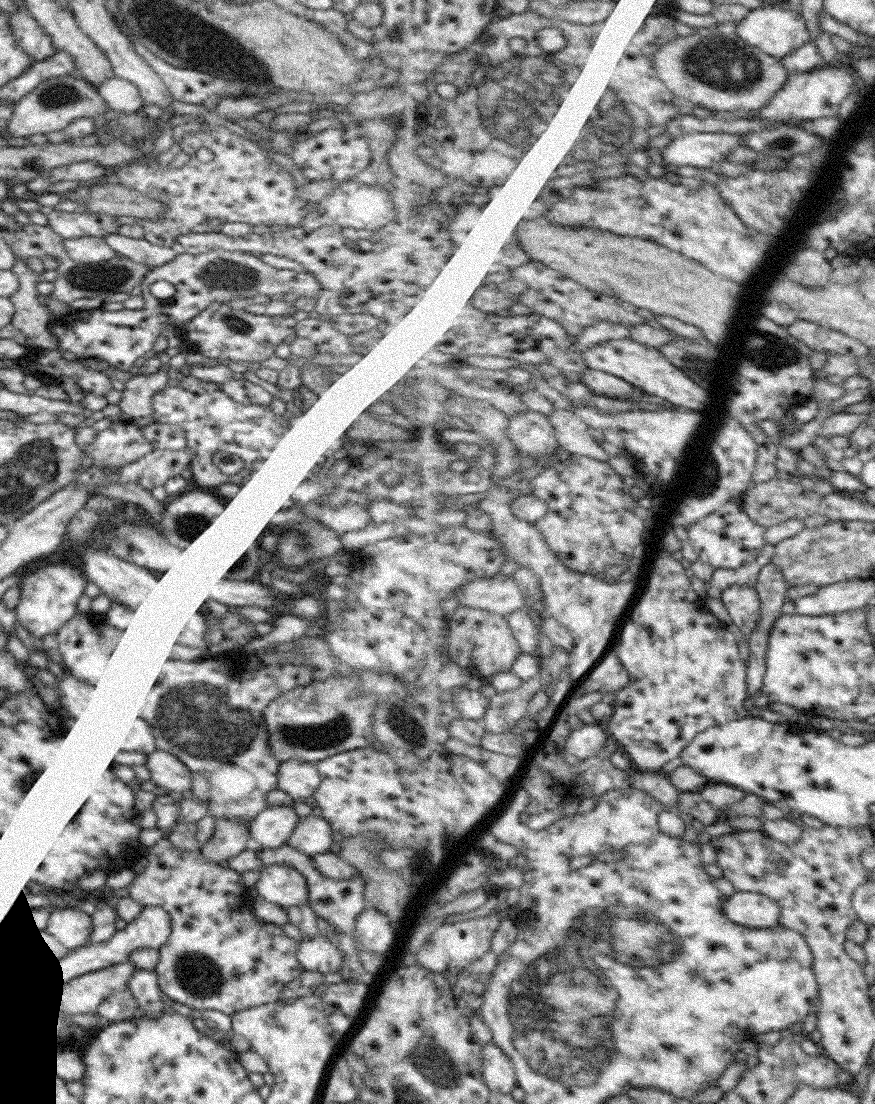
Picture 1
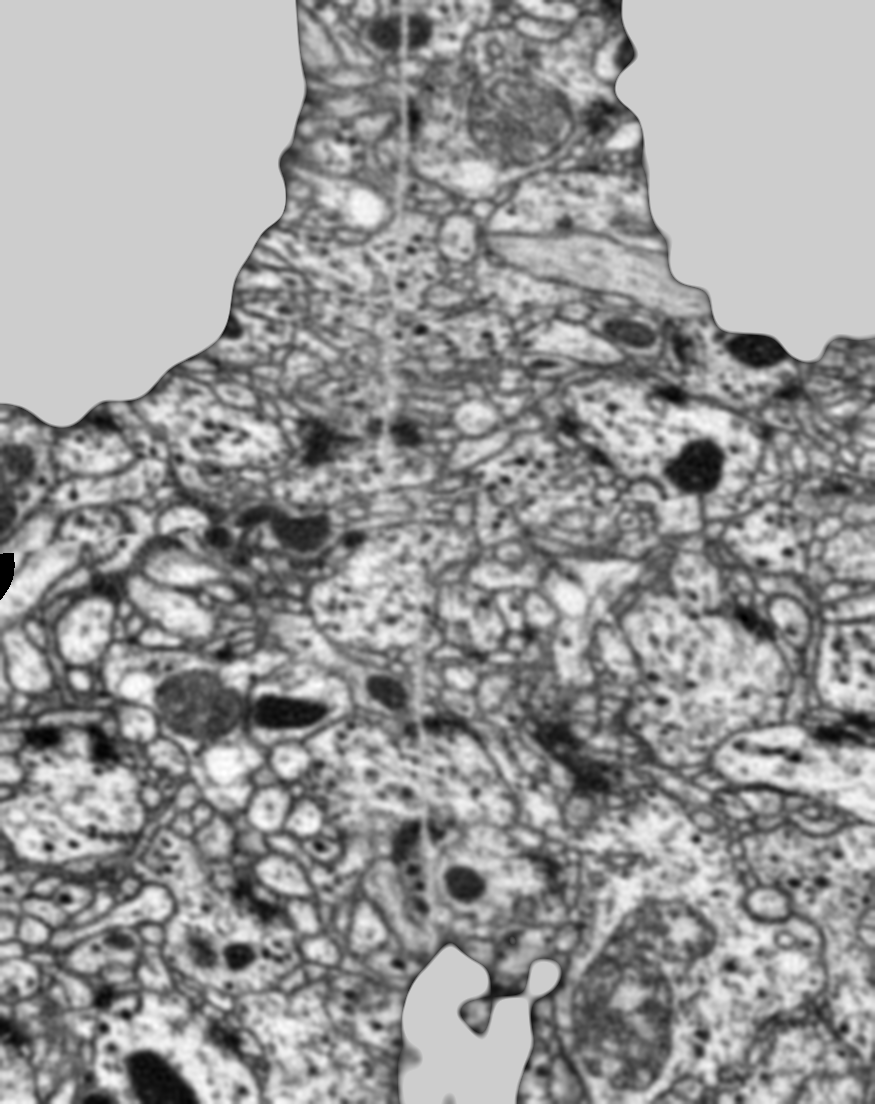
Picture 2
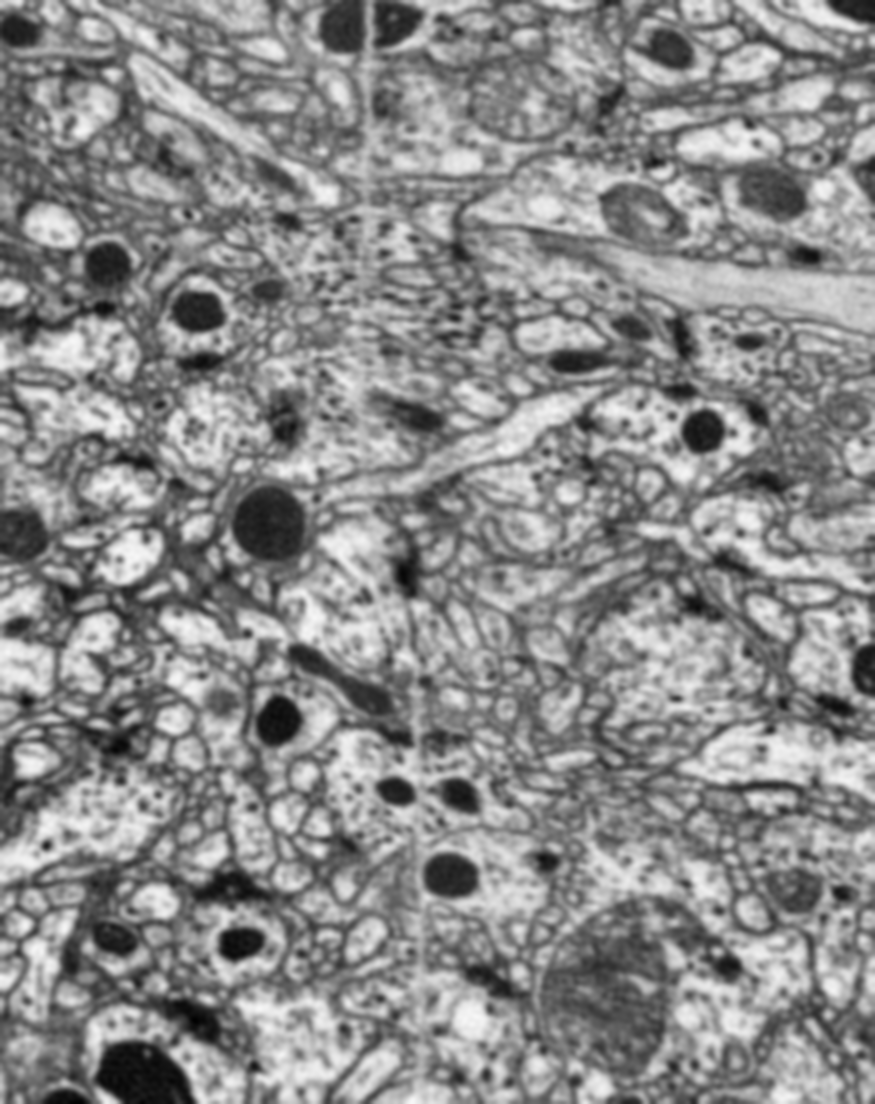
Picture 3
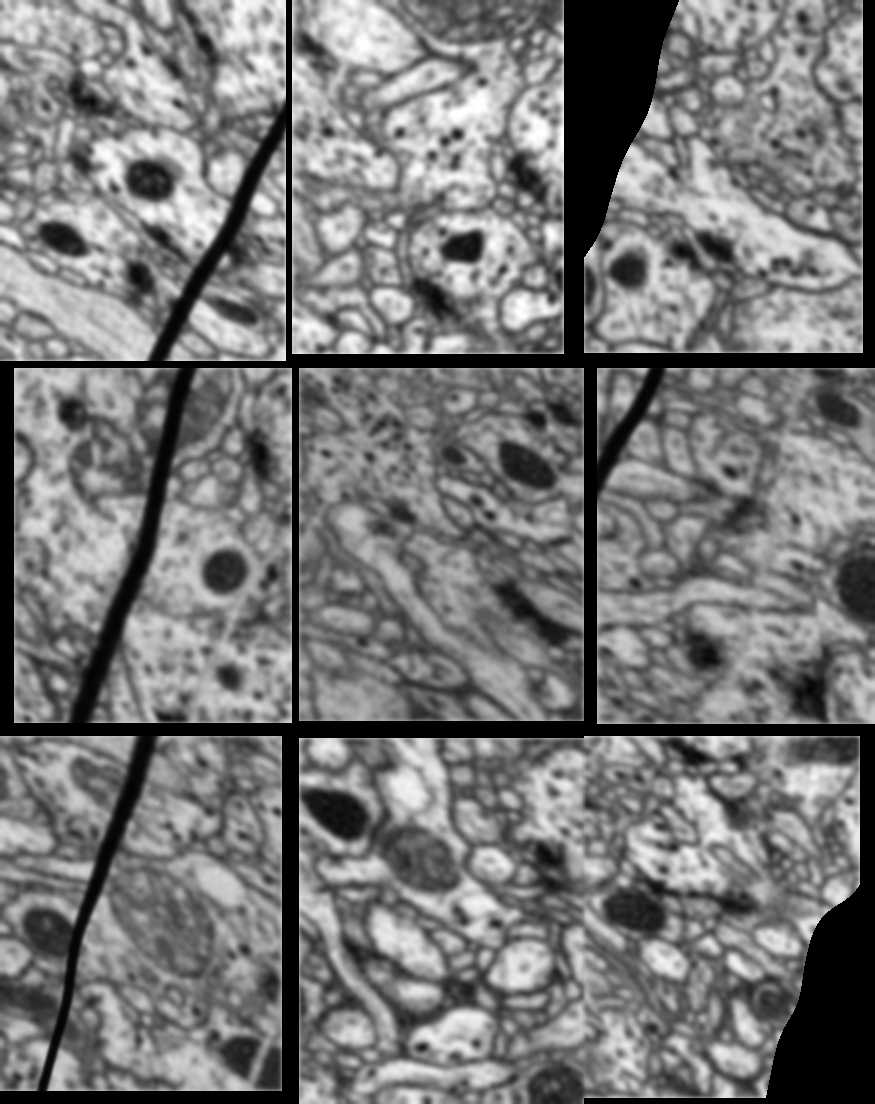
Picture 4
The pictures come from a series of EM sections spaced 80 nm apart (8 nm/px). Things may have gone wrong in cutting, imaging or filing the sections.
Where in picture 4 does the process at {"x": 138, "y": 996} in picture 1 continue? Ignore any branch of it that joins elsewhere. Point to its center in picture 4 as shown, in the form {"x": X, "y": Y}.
{"x": 559, "y": 236}

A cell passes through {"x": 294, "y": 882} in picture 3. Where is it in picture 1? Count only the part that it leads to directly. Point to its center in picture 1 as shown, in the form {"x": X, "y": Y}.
{"x": 279, "y": 884}

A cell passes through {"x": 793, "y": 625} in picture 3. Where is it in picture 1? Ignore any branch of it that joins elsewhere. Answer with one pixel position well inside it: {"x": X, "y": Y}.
{"x": 743, "y": 602}

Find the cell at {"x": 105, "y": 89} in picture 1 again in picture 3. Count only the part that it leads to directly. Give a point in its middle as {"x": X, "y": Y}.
{"x": 91, "y": 30}

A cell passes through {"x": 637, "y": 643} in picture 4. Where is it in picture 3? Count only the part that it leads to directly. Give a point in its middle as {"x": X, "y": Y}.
{"x": 482, "y": 395}

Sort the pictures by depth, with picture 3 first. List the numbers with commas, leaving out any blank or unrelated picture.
3, 4, 2, 1

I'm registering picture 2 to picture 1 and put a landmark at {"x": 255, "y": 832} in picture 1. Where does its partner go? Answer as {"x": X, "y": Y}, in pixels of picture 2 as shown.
{"x": 249, "y": 813}

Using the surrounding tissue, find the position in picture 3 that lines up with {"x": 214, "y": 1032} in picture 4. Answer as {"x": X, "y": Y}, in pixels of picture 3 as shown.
{"x": 430, "y": 26}

